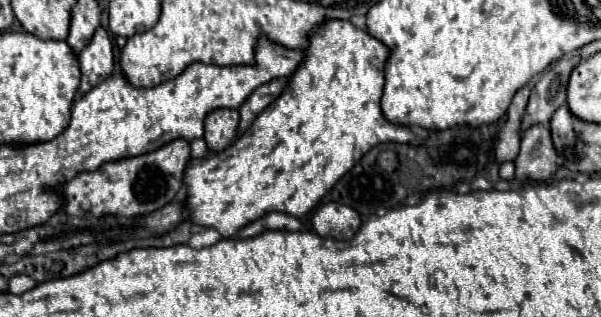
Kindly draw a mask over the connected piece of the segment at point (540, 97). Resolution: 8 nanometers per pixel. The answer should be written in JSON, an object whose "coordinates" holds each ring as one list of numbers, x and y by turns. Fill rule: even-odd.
{"coordinates":[[578,54,564,56,540,76,526,104,526,114,522,116,520,136,524,136,524,128,530,128,532,124,548,124,552,114,558,110,558,106,566,102,568,76,578,60,580,60]]}

